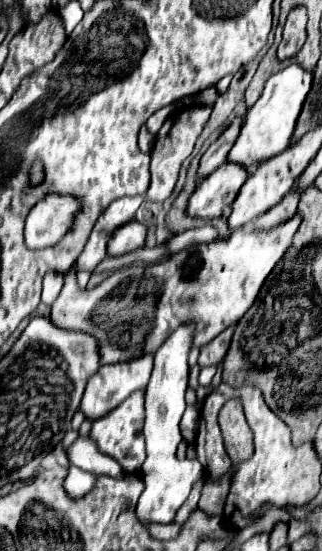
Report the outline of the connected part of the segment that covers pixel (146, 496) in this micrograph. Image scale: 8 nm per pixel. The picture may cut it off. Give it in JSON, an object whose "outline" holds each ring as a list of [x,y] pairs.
{"outline":[[[182,327],[182,329],[176,329],[154,355],[154,371],[146,387],[146,425],[144,425],[146,461],[140,469],[144,491],[136,507],[138,519],[142,523],[148,523],[148,521],[172,523],[176,511],[187,500],[194,483],[204,477],[204,469],[197,459],[179,460],[176,457],[176,447],[182,441],[178,423],[186,409],[184,393],[188,387],[190,345],[192,345],[192,327]]]}

